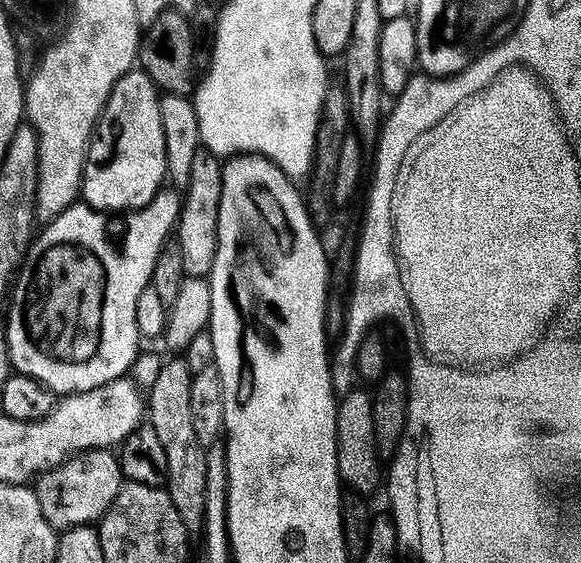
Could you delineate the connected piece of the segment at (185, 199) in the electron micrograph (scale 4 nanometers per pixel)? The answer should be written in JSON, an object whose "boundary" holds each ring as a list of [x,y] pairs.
{"boundary":[[[209,150],[194,152],[194,165],[190,167],[190,180],[182,194],[180,216],[174,227],[174,240],[182,248],[182,268],[189,278],[207,278],[214,268],[218,248],[218,204],[222,200],[221,159]]]}

